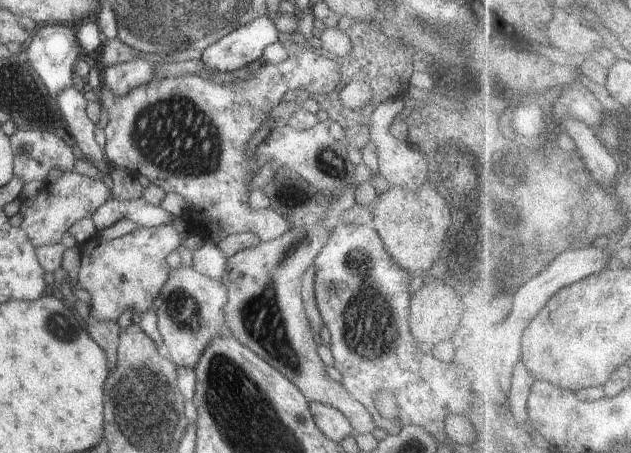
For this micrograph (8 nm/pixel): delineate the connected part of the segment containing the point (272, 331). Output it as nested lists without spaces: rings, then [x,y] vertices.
[[[322,221],[313,225],[300,223],[274,240],[261,241],[258,246],[228,257],[220,280],[228,295],[223,313],[230,334],[290,379],[308,402],[316,401],[341,411],[350,421],[353,434],[372,433],[376,427],[373,416],[342,383],[326,373],[326,365],[318,355],[319,339],[310,327],[300,295],[304,272],[332,232]]]

